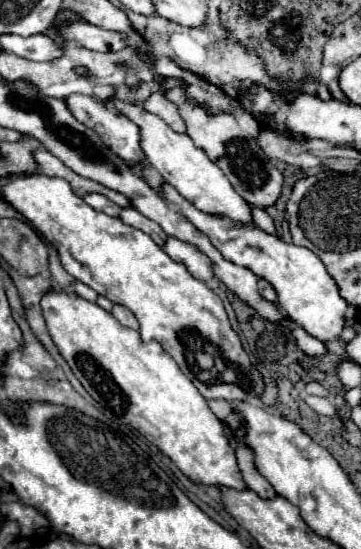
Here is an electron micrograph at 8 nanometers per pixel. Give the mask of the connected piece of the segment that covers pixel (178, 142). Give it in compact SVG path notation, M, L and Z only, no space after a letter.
M98 85L98 87L94 87L94 97L98 97L104 103L108 103L120 115L128 117L130 121L134 121L140 127L140 135L142 135L142 141L140 143L142 143L142 151L146 153L146 161L186 201L190 201L196 209L200 209L204 213L210 213L210 215L226 215L234 223L240 223L240 225L254 225L250 205L234 191L232 183L228 183L228 177L208 159L208 155L202 149L198 149L192 143L192 139L188 135L180 135L180 133L172 131L170 125L166 125L160 117L144 111L144 107L140 107L140 105L130 105L130 103L124 103L124 101L114 99L114 87L112 85Z

